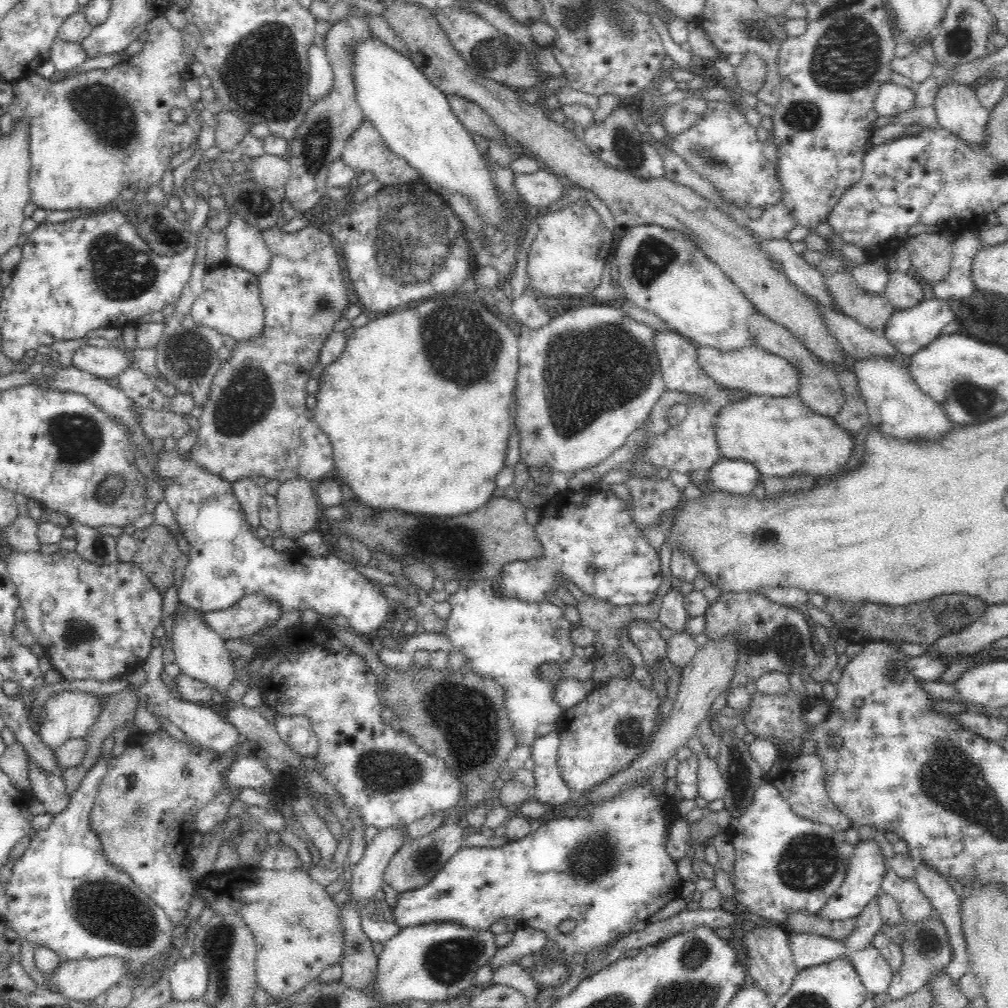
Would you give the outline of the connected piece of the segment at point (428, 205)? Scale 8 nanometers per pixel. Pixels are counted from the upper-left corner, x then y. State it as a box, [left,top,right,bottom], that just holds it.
[325,179,477,312]

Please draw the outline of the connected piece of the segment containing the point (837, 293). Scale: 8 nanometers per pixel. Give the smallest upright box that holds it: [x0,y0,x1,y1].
[816,254,897,333]

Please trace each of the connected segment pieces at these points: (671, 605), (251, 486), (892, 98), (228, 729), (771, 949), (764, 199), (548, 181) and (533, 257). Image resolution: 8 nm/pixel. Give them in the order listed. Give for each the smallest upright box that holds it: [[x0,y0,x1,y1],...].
[[659,590,688,635],[232,476,263,529],[873,81,915,118],[135,645,245,753],[732,924,799,996],[667,101,782,210],[512,167,571,210],[527,197,613,301]]

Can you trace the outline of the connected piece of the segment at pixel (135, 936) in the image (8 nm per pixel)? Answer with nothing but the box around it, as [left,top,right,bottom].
[3,753,174,988]

